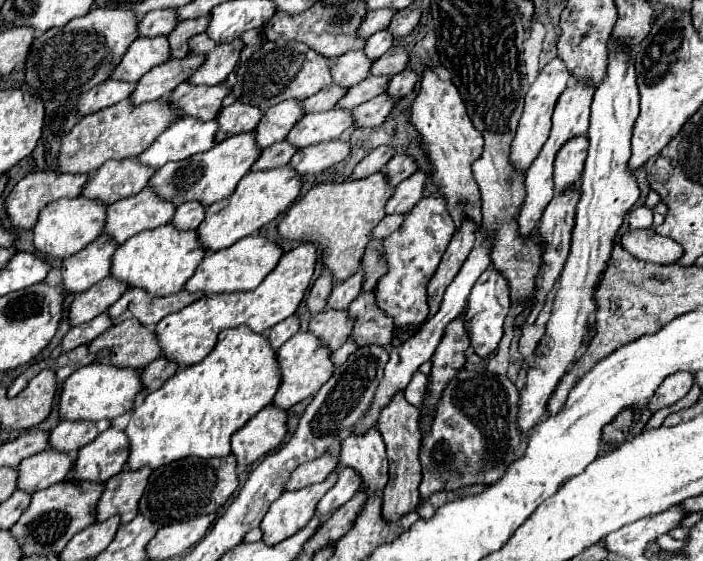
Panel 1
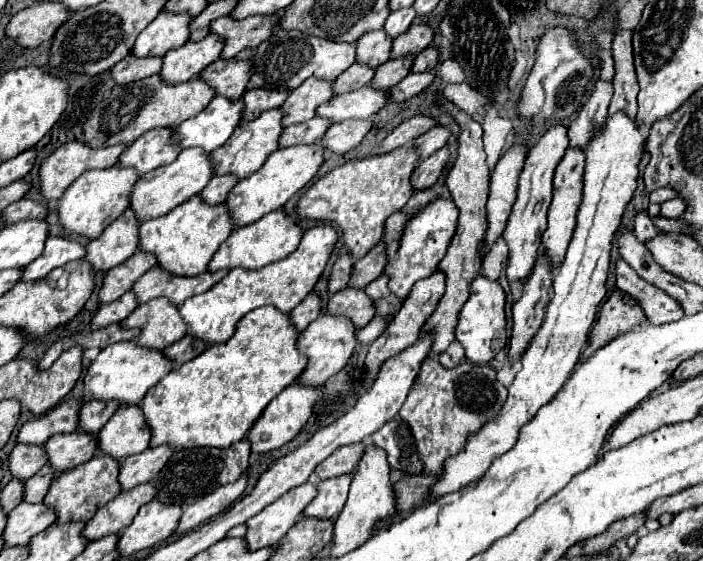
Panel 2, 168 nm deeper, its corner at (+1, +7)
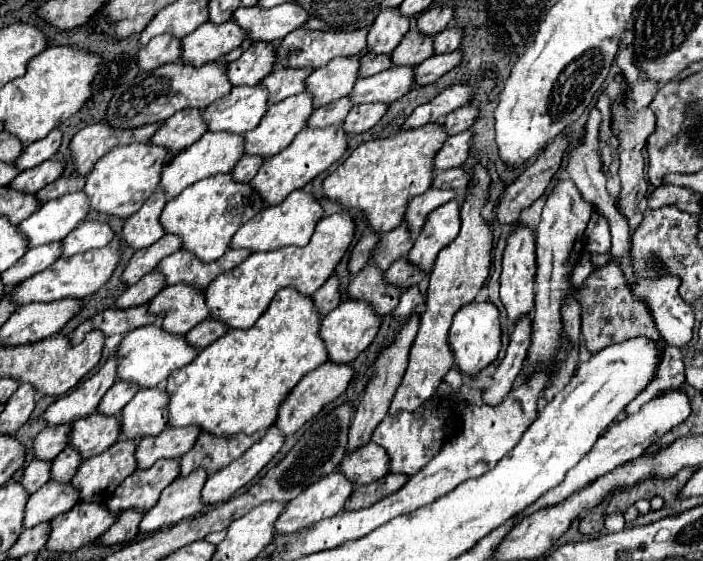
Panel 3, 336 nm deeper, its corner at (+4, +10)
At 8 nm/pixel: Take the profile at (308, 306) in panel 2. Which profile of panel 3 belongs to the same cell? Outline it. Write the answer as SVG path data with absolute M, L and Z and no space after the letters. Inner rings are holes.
M332 275L314 295L312 295L314 307L318 311L320 317L324 317L326 313L330 313L334 307L338 307L340 303L340 291L338 291L338 279L336 275Z

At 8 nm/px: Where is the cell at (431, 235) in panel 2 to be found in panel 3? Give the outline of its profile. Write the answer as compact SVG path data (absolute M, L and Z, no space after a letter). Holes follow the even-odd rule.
M448 201L426 217L422 233L418 235L418 239L414 239L412 249L406 255L408 263L424 273L430 273L436 255L458 235L458 231L460 207L456 201Z

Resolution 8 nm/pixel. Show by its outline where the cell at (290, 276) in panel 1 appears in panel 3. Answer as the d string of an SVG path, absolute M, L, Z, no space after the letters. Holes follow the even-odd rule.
M348 213L322 217L306 247L288 247L264 253L252 253L238 267L218 275L206 289L204 301L212 321L220 321L230 329L250 329L262 315L272 297L286 287L294 287L302 295L312 295L332 273L346 253L354 235L354 223Z

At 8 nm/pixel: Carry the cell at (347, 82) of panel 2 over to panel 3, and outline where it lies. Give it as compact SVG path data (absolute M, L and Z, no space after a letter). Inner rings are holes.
M364 53L360 57L360 69L358 77L372 77L384 69L390 69L392 61L390 55L374 55L374 53Z

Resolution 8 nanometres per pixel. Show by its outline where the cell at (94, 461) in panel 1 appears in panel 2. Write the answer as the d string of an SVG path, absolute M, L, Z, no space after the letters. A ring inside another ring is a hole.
M137 404L121 406L99 432L99 452L123 460L149 448L149 424Z

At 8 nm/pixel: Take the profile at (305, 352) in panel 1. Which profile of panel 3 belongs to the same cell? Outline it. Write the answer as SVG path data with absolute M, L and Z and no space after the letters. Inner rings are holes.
M346 299L334 311L330 311L328 315L322 317L318 335L322 337L322 341L326 345L328 361L332 361L336 365L344 365L344 363L352 363L374 341L378 327L380 327L380 317L372 311L370 305L366 305L364 301Z

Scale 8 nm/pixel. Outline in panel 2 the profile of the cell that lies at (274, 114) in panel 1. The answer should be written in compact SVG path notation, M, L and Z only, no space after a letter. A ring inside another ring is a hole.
M307 78L299 88L291 90L287 100L283 102L283 106L281 106L281 110L285 112L283 126L311 120L315 116L317 108L321 104L329 102L333 96L335 96L333 80Z

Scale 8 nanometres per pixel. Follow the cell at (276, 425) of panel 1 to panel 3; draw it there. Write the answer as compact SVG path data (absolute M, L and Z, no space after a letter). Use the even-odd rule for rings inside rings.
M326 361L324 365L320 365L318 369L310 371L306 377L302 377L300 383L292 389L292 393L280 403L278 419L274 421L272 427L276 427L286 437L296 433L304 423L314 419L324 405L328 405L330 401L340 397L344 393L344 389L348 387L350 379L352 379L352 367L350 365L334 365L334 363Z

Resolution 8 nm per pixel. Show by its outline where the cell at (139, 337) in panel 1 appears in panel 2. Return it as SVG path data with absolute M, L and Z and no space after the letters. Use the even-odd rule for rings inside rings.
M165 298L149 300L141 304L133 314L129 314L123 322L123 328L141 328L141 338L137 344L147 348L163 350L169 344L181 340L187 334L185 320L181 320L179 306L169 304Z

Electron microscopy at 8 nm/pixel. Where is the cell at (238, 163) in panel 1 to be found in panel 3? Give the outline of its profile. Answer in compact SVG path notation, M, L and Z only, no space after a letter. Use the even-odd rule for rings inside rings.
M308 93L288 97L268 107L262 121L244 133L244 155L274 157L306 127L312 111L312 97Z

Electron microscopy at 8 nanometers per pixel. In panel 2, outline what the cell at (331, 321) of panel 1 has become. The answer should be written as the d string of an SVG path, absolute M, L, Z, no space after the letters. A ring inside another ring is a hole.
M351 286L335 292L331 296L327 308L329 308L329 314L349 316L357 328L363 328L375 316L373 300L369 300L369 296L363 290L351 288Z

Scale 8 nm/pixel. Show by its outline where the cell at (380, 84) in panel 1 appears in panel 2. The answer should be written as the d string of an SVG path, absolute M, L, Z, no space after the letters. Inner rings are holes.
M409 54L409 56L401 56L401 58L391 58L389 62L381 64L375 72L375 78L371 80L371 86L373 88L391 88L391 86L399 84L411 72L413 60L415 60L415 56Z

